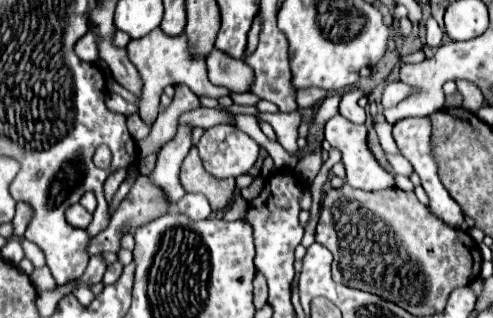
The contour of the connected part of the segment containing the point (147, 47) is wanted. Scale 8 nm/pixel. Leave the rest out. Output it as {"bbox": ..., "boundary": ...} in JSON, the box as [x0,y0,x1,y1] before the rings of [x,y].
{"bbox":[126,28,230,126],"boundary":[[[156,28],[148,36],[142,36],[140,40],[130,40],[126,50],[128,50],[130,62],[136,66],[136,70],[140,72],[140,78],[142,78],[142,104],[140,104],[138,112],[140,112],[140,118],[144,120],[144,124],[148,124],[148,126],[152,126],[156,122],[160,94],[163,93],[164,88],[167,86],[186,84],[196,96],[220,98],[220,96],[230,94],[228,88],[216,86],[216,84],[212,84],[208,80],[204,58],[200,58],[200,56],[194,58],[192,56],[190,46],[188,46],[188,38],[184,34],[172,38],[172,36],[164,34],[160,28]]]}

